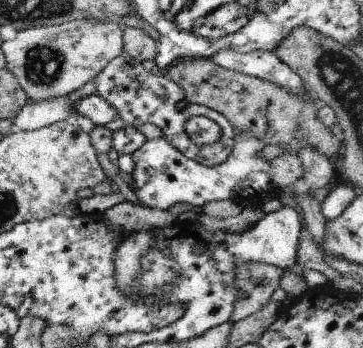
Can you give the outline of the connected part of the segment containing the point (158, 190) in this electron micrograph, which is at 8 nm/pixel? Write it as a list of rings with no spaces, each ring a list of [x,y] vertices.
[[[235,131],[234,147],[232,147],[230,155],[218,167],[206,168],[197,161],[186,159],[180,151],[174,149],[163,137],[145,140],[136,151],[131,153],[132,162],[134,163],[130,173],[132,184],[134,184],[134,188],[131,190],[140,205],[159,210],[169,210],[176,203],[186,203],[190,207],[202,207],[209,201],[226,201],[226,199],[242,207],[260,208],[265,201],[272,198],[274,192],[274,185],[270,182],[270,175],[268,175],[270,163],[260,157],[260,149],[263,149],[264,146],[264,143],[260,143],[258,139],[246,135],[244,131]]]

